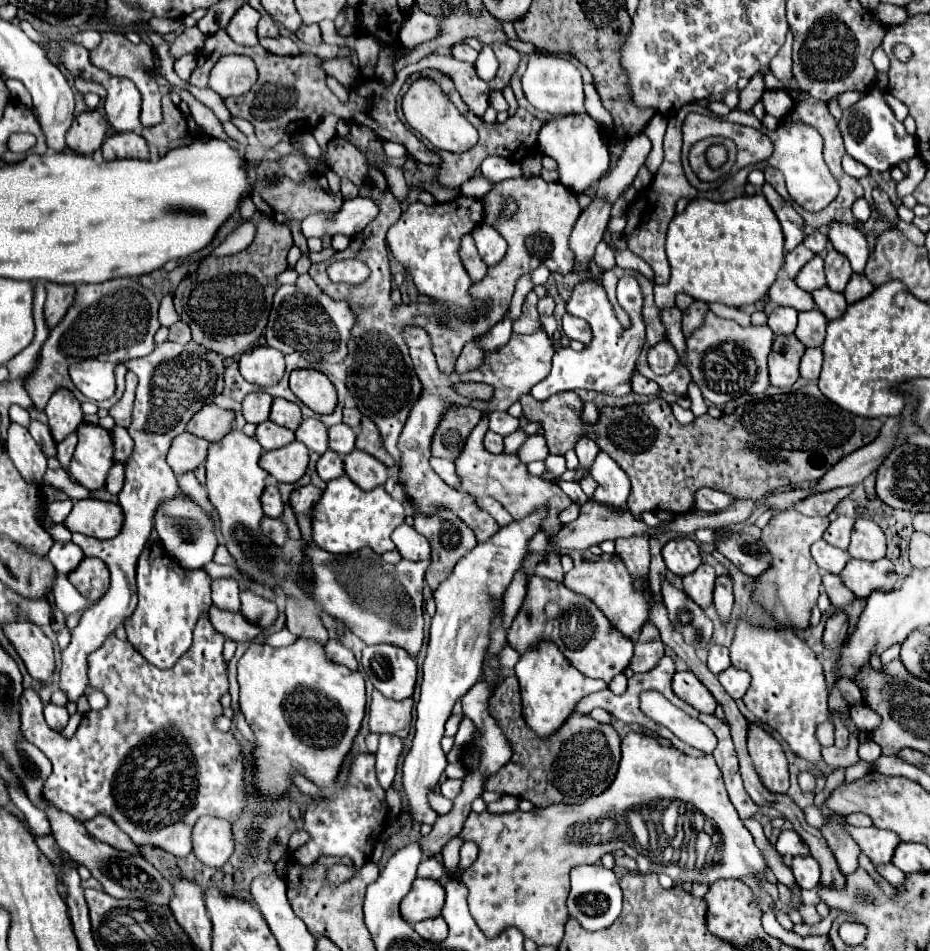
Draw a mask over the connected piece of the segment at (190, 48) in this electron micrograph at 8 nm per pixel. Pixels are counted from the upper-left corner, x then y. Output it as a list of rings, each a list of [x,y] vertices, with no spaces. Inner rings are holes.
[[[197,26],[187,28],[187,30],[183,30],[183,34],[179,34],[175,38],[175,42],[171,46],[171,54],[175,58],[181,58],[181,56],[185,56],[189,52],[197,52],[203,42],[205,42],[205,36],[199,32]]]

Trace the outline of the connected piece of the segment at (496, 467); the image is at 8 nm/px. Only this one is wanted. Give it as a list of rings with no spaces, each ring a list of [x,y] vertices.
[[[483,412],[483,418],[471,430],[471,434],[465,440],[465,446],[463,446],[461,454],[455,460],[455,472],[457,472],[459,480],[461,480],[459,486],[457,486],[457,490],[467,492],[467,494],[471,494],[475,498],[491,496],[491,498],[499,500],[505,506],[505,510],[515,520],[517,518],[525,518],[529,512],[533,512],[533,508],[545,504],[549,508],[549,520],[545,520],[545,524],[541,526],[541,530],[547,532],[549,536],[553,536],[553,532],[557,532],[557,528],[561,528],[559,512],[571,504],[571,498],[555,482],[547,482],[547,480],[541,480],[537,476],[531,476],[527,472],[527,466],[515,454],[511,454],[511,456],[507,456],[503,452],[499,456],[489,454],[483,448],[483,436],[489,430],[487,422],[489,422],[489,412]]]

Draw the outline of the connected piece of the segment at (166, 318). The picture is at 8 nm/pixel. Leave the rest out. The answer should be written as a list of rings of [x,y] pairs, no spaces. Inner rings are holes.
[[[165,294],[161,298],[161,306],[159,306],[159,322],[163,326],[173,326],[179,320],[175,308],[173,308],[173,294]]]

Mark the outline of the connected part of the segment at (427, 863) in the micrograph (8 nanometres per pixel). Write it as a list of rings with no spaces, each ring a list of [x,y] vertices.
[[[427,858],[419,864],[417,876],[421,876],[421,878],[441,878],[441,876],[449,876],[449,872],[447,872],[447,868],[443,866],[441,860]]]

